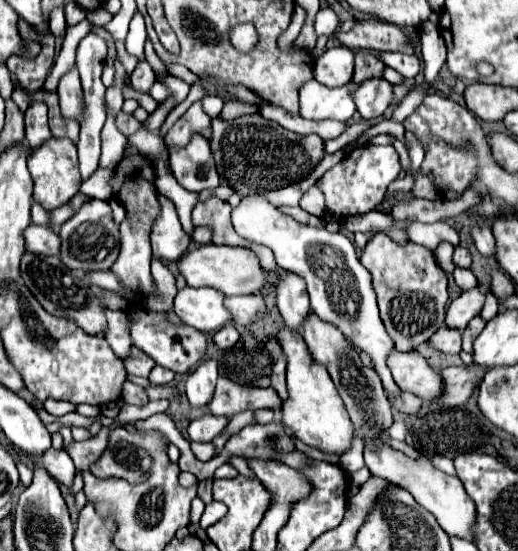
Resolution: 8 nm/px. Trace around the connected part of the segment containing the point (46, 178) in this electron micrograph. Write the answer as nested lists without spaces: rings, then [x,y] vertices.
[[[50,138],[42,146],[30,150],[28,170],[34,180],[34,200],[44,208],[52,210],[66,204],[80,188],[80,172],[78,172],[78,156],[76,144],[70,138]]]

